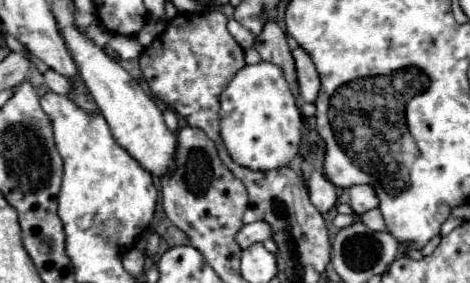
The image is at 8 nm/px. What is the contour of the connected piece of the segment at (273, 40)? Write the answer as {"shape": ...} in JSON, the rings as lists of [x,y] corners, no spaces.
{"shape":[[[265,21],[261,33],[255,37],[255,45],[257,53],[261,55],[263,61],[275,63],[285,71],[285,77],[289,79],[295,95],[297,95],[297,103],[301,105],[301,97],[297,91],[297,79],[295,79],[295,65],[293,65],[293,57],[291,57],[291,49],[287,45],[287,37],[283,33],[283,29],[277,25],[277,21]]]}

